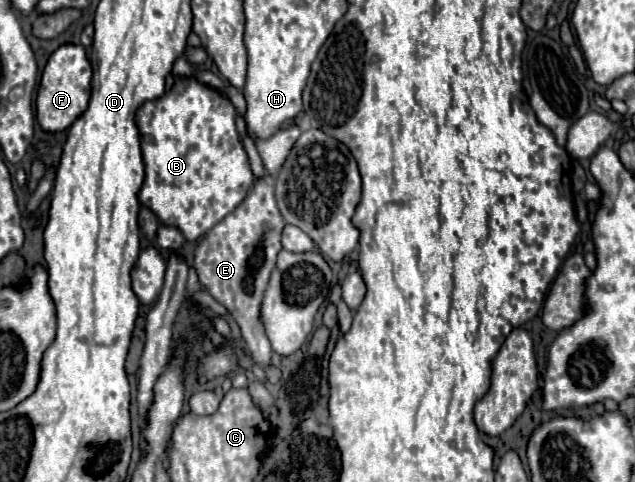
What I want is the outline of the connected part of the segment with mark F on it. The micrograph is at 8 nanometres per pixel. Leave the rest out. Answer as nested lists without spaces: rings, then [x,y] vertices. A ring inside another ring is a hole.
[[[62,45],[52,53],[42,71],[36,97],[36,119],[46,133],[60,133],[70,129],[72,123],[86,111],[90,99],[90,79],[92,67],[82,45]]]

